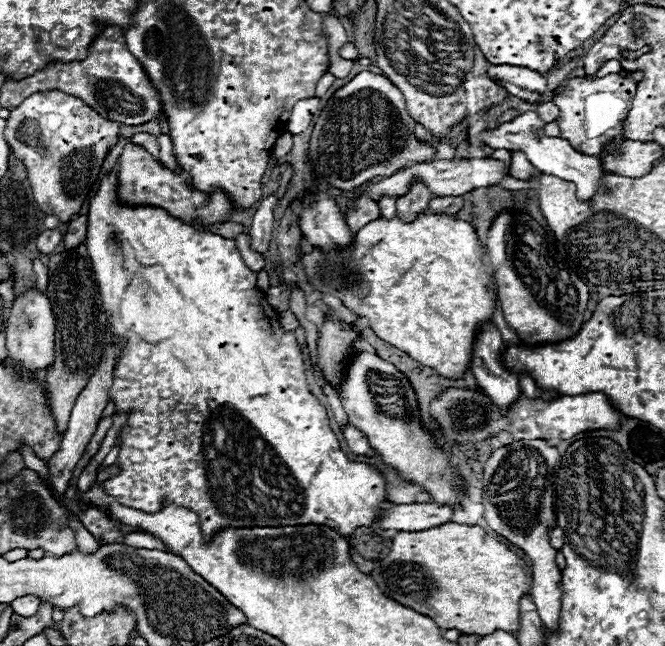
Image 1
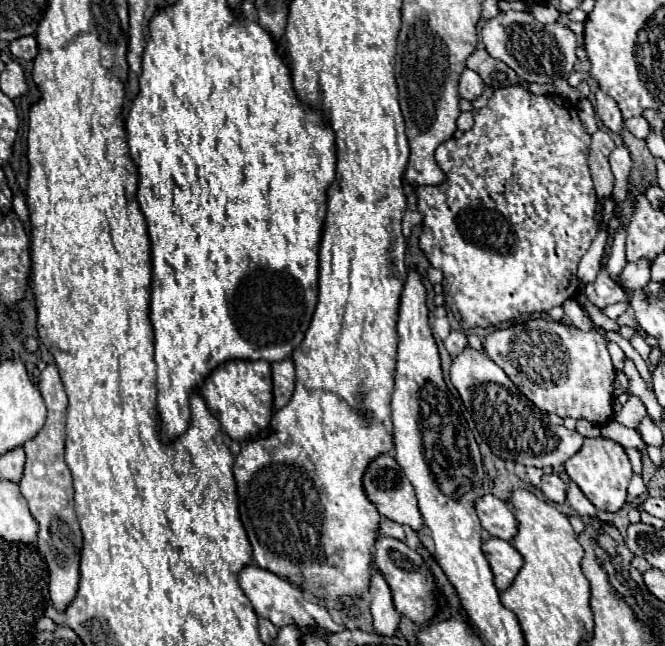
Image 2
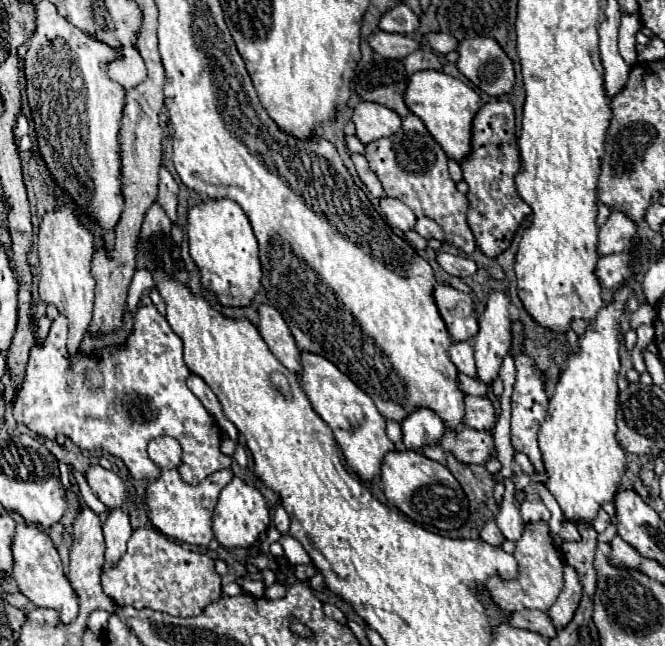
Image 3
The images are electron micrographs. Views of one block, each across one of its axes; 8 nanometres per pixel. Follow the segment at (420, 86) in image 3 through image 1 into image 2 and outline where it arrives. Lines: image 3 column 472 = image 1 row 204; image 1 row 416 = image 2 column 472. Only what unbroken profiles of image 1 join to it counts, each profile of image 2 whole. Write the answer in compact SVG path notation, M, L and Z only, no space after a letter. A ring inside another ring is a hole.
M508 86L494 92L484 108L474 114L474 126L464 132L460 138L450 138L436 150L436 162L446 172L448 180L440 186L420 186L418 192L418 210L424 216L422 220L422 234L420 234L420 250L428 258L430 266L440 268L444 279L442 281L443 293L446 303L455 304L460 324L464 330L468 328L494 328L506 320L534 314L534 312L548 312L554 306L562 306L564 300L576 298L580 292L580 280L576 276L576 266L580 258L590 248L590 242L596 238L598 224L596 224L596 194L594 184L588 170L588 148L590 148L590 134L586 132L578 112L564 104L560 96L536 96L520 86Z

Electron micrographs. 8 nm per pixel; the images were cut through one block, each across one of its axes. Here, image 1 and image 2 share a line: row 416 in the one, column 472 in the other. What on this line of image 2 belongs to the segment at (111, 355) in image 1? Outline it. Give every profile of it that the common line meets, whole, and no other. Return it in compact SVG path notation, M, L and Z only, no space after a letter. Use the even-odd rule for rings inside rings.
M466 68L460 76L460 96L466 100L476 100L482 94L482 90L484 90L482 78L474 70Z

